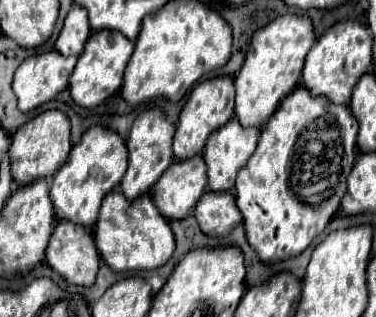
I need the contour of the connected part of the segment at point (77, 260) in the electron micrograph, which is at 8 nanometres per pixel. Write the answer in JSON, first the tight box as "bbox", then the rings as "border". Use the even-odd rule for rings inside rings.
{"bbox":[45,221,99,287],"border":[[[61,221],[55,225],[53,235],[49,239],[45,259],[53,271],[57,271],[67,283],[71,285],[81,285],[81,287],[91,287],[97,277],[99,269],[99,253],[93,243],[93,235],[87,227],[71,223],[71,221]]]}

